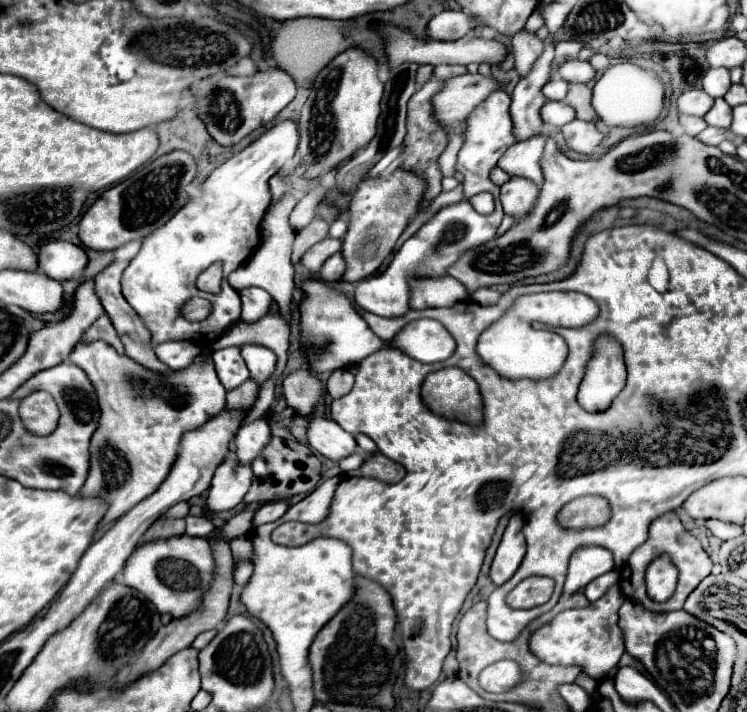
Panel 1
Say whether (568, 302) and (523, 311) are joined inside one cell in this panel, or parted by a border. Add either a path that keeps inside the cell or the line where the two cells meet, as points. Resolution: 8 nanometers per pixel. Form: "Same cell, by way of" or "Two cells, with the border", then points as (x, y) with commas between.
Same cell, by way of (533, 311)

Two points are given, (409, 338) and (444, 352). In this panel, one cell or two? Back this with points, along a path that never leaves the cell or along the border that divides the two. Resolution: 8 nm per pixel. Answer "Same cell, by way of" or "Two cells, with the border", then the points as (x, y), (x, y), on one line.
Same cell, by way of (427, 347)

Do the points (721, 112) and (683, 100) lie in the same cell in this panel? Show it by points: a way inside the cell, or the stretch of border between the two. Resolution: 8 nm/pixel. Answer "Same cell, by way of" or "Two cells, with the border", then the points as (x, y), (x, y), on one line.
Two cells, with the border (704, 118), (704, 115), (707, 115), (708, 111), (710, 111), (710, 109), (712, 109), (712, 107), (714, 106), (715, 98)

